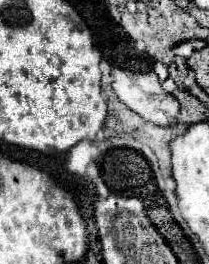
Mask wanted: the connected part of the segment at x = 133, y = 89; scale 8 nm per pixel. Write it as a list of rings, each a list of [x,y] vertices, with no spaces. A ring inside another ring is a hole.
[[[113,67],[113,91],[115,95],[145,121],[155,125],[175,125],[179,117],[179,101],[163,91],[157,73],[129,73]]]

